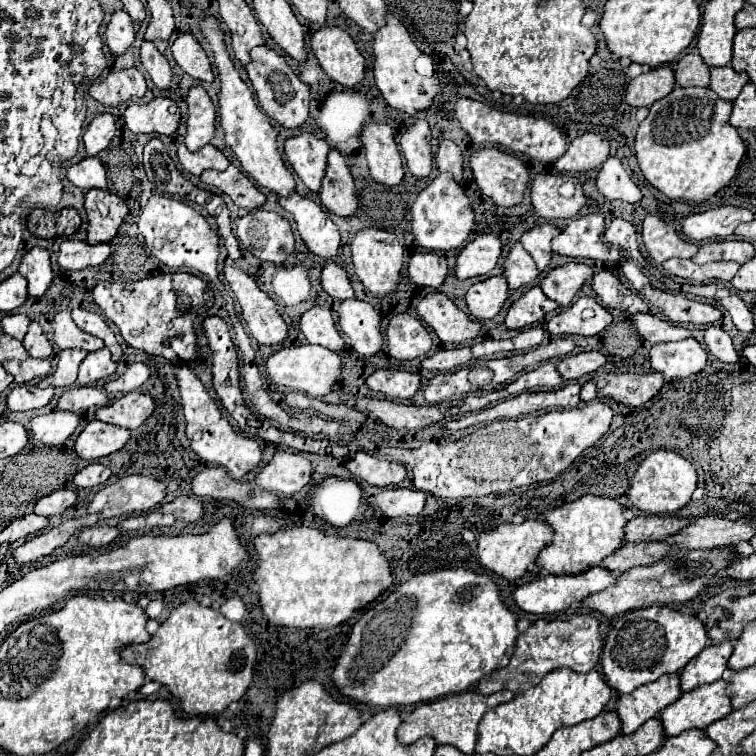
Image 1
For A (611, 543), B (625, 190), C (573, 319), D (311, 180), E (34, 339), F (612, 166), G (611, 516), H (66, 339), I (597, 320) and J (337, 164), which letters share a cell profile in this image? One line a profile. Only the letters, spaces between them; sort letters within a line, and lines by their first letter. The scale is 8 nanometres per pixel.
A G
B F
C I
D
E
H
J

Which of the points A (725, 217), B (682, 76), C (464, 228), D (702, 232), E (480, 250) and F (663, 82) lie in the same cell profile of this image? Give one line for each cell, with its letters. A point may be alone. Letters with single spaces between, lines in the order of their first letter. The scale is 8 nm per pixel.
A D
B
C
E
F

